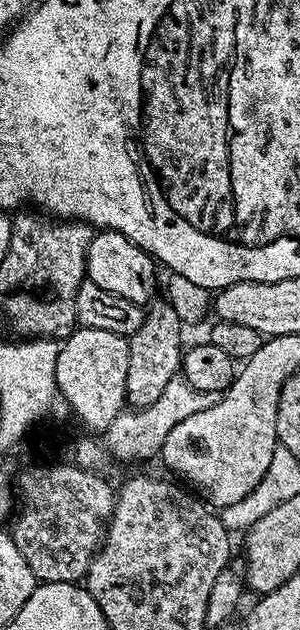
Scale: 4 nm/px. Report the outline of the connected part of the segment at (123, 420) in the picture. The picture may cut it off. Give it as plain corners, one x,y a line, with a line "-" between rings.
172,377
167,387
163,387
163,395
159,395
155,403
142,409
126,407
119,415
115,415
115,419
111,419
111,423
103,431
105,445
117,461
145,461
148,457
156,458
167,435
171,435
171,427
175,427
175,423
183,423
183,419
188,419
190,415
211,407
214,400
214,394
195,391
195,387
188,385
184,377

